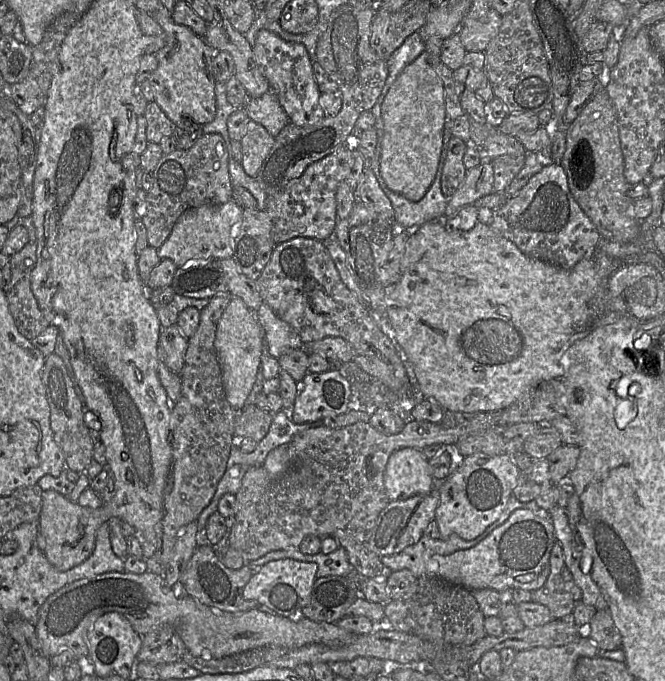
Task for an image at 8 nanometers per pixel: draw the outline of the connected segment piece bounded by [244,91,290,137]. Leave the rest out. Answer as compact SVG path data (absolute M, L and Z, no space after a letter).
M268 91L257 98L249 98L244 109L252 121L262 125L273 137L277 137L281 130L290 123L273 91Z

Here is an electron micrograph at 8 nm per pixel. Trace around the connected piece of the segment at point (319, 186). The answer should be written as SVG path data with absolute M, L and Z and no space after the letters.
M347 143L323 159L311 164L304 173L291 180L282 191L267 196L266 211L272 220L272 239L275 245L295 237L317 239L334 238L338 222L336 192L340 182L346 180L353 166L352 151L356 149Z

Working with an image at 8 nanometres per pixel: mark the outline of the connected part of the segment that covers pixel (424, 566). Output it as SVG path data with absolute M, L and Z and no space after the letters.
M499 518L490 528L472 540L464 540L452 534L447 540L432 539L425 535L416 543L406 547L398 554L381 557L381 562L392 572L403 569L410 570L416 577L438 577L438 563L432 558L434 555L447 556L455 551L468 549L477 545L489 535L504 518Z

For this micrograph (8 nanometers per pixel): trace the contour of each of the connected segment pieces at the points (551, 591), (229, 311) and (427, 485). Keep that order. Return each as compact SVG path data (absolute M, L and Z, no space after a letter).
M555 541L550 552L550 572L544 585L532 593L532 602L546 606L553 619L571 617L575 600L562 577L565 561L561 544Z
M231 297L219 320L214 346L222 370L226 399L234 410L241 410L256 381L263 351L263 328L255 312L242 299Z
M401 448L390 455L384 472L384 485L390 501L428 494L437 484L422 450Z

